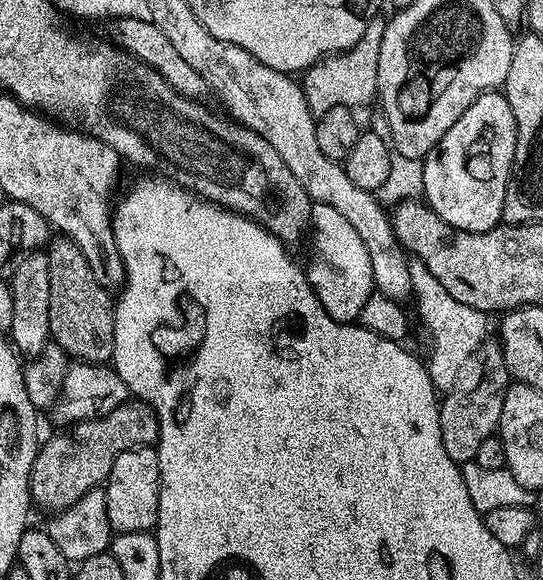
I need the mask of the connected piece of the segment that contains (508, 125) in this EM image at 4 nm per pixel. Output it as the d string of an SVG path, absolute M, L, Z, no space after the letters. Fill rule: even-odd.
M502 91L486 92L471 103L469 110L449 126L445 138L429 155L423 157L423 194L427 207L459 232L487 232L500 227L505 206L505 194L511 181L511 167L515 165L517 126L513 110Z

